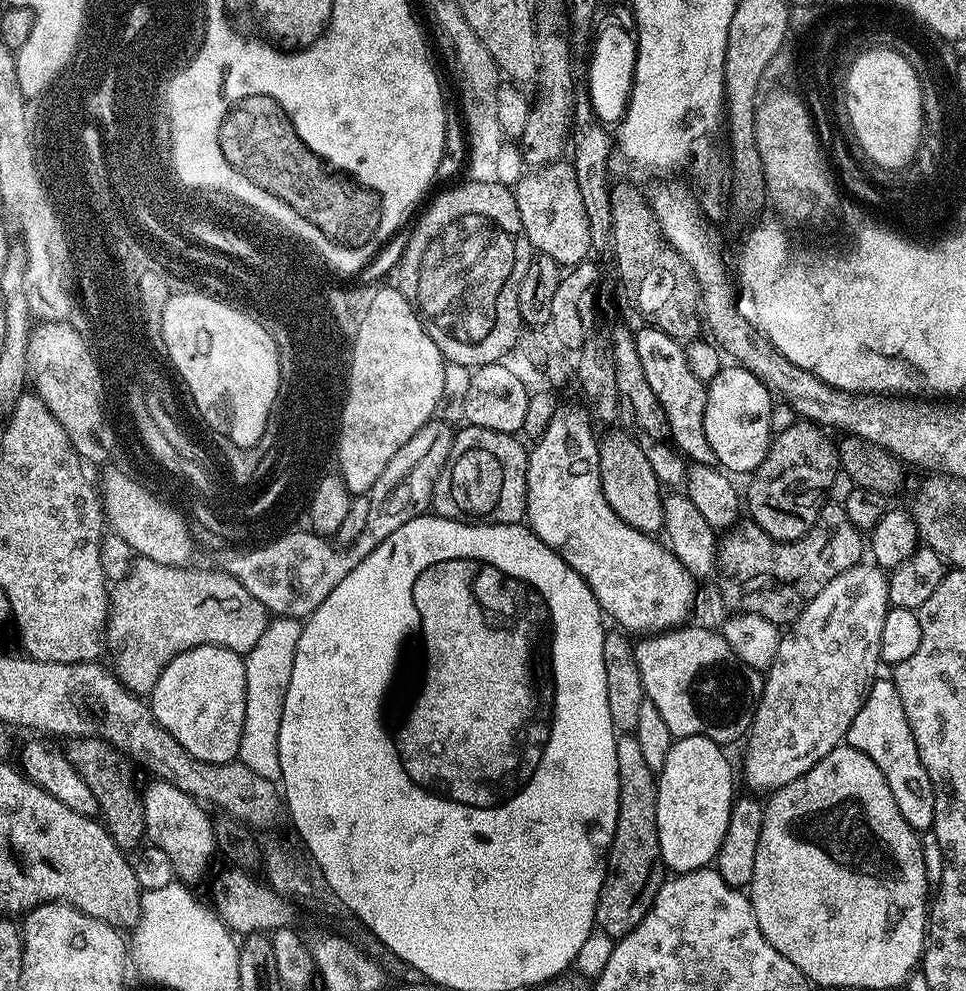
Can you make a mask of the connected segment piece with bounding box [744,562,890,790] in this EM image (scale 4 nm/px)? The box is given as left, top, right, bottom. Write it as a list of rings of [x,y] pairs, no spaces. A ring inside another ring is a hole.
[[[861,562],[838,574],[835,583],[816,599],[816,660],[804,660],[804,620],[800,620],[796,630],[784,641],[783,648],[774,654],[773,660],[776,661],[769,666],[768,677],[762,680],[767,695],[763,700],[755,701],[756,712],[754,708],[746,733],[748,750],[744,758],[744,774],[752,787],[775,790],[794,782],[794,778],[806,774],[810,766],[830,754],[830,750],[847,737],[850,722],[870,683],[868,672],[874,671],[880,660],[882,622],[886,622],[890,607],[885,573],[867,563]]]

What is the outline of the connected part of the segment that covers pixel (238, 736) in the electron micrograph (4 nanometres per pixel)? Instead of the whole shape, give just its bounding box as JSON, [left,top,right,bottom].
[150,644,246,764]

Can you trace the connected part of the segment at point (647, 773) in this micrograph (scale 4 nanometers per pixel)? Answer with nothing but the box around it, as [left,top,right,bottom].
[596,734,666,938]

